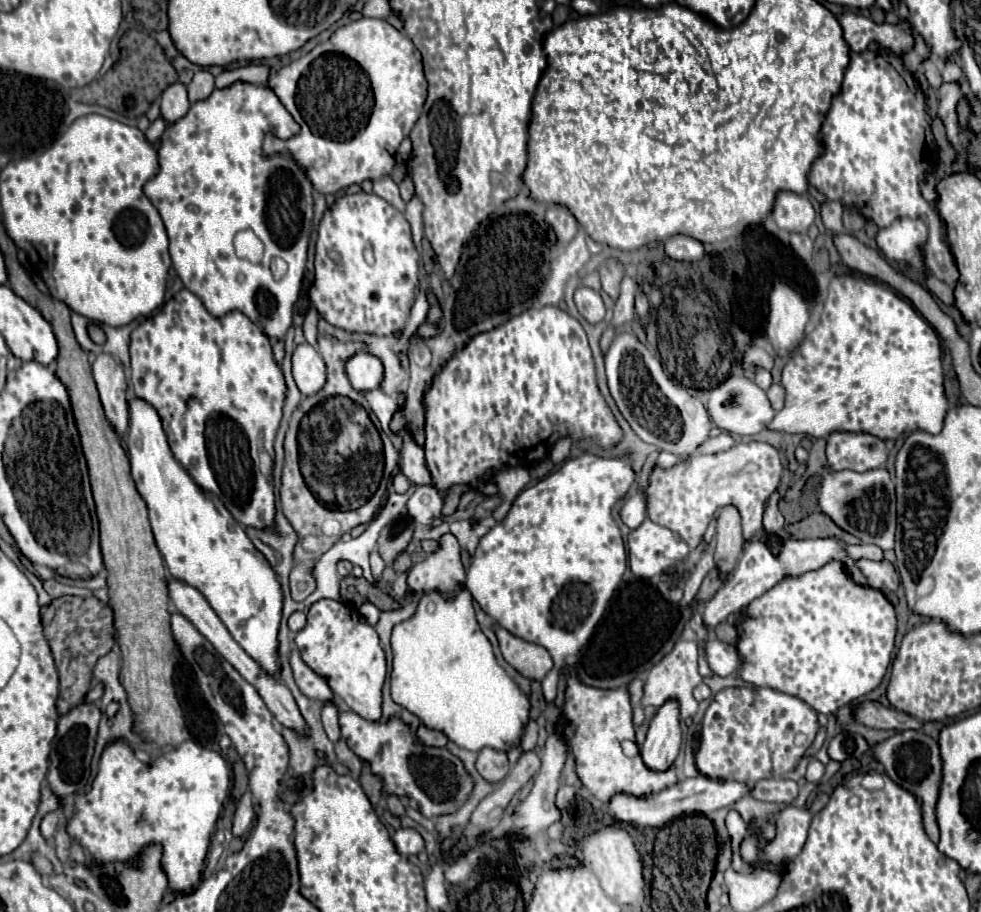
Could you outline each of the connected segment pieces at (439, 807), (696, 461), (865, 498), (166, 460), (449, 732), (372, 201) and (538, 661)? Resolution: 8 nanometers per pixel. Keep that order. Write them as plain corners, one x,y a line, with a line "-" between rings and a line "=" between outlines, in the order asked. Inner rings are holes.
341,713
339,725
341,737
347,741
351,751
359,759
367,761
371,771
381,777
383,791
407,797
409,805
421,809
425,817
453,813
467,801
473,789
473,779
463,769
463,763
447,749
415,743
415,735
405,723
401,723
401,719
393,717
387,723
373,723
365,721
357,713
=
739,443
729,451
715,455
693,455
687,461
679,461
673,469
659,469
651,473
651,481
647,487
647,515
657,525
663,525
677,533
689,549
697,549
701,543
709,521
717,507
735,505
741,513
743,535
753,539
763,531
761,519
765,511
765,503
779,489
781,483
781,457
779,449
769,443
=
885,467
871,469
871,471
839,471
821,473
821,487
819,487
819,509
843,531
861,539
861,543
873,543
881,549
893,549
895,541
895,483
=
133,399
133,401
129,401
129,415
131,415
129,417
131,433
129,433
127,449
129,449
129,457
131,457
131,475
137,485
139,495
147,503
154,539
157,547
161,547
161,555
165,559
169,575
173,579
179,579
179,581
195,587
209,601
209,605
213,607
217,617
229,629
233,639
243,647
243,651
251,659
255,659
257,665
269,677
275,677
279,681
281,679
279,677
281,661
279,661
279,639
277,637
279,637
279,625
281,625
281,617
283,617
283,599
285,599
279,577
261,557
257,557
253,553
253,543
247,539
245,529
231,517
231,513
225,509
225,505
215,495
201,491
193,483
193,479
187,475
187,471
179,465
179,461
175,461
157,411
149,403
145,403
141,399
=
461,591
455,599
451,601
445,601
441,593
429,593
425,595
421,601
419,601
419,607
417,607
417,613
409,619
409,621
403,621
399,625
393,627
393,635
391,635
391,647
393,647
393,669
391,669
391,697
397,705
405,707
407,711
411,711
413,715
419,717
419,721
427,727
427,729
435,729
435,731
441,731
447,735
449,741
453,741
455,745
459,745
461,749
467,749
467,751
475,751
479,753
483,747
491,747
491,749
497,749
497,751
509,751
511,747
519,745
521,743
521,737
523,737
523,731
525,731
525,725
529,723
529,709
531,709
531,703
529,703
529,695
521,693
519,685
509,677
509,673
497,663
495,655
493,655
493,649
491,649
491,643
489,639
481,633
479,629
479,623
475,619
475,611
473,611
473,605
471,605
471,593
469,591
=
353,193
353,195
343,195
339,197
323,215
321,223
319,223
319,237
317,237
317,253
315,253
315,283
309,291
309,299
313,301
313,305
317,307
317,311
321,313
321,317
325,317
331,325
337,325
345,331
365,331
365,333
375,333
375,335
391,335
397,333
405,327
407,323
407,315
417,291
417,271
419,271
419,253
411,241
411,229
409,223
405,221
405,217
393,207
389,205
385,199
377,197
375,193
-
329,251
335,253
335,257
329,257
=
497,627
495,635
497,635
497,641
499,641
505,661
511,667
515,667
517,671
521,671
525,677
541,681
551,671
553,661
545,647
541,647
537,643
523,641
523,639
511,635
503,627

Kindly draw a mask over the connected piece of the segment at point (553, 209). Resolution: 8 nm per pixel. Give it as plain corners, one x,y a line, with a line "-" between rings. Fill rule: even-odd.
551,205
547,209
545,219
555,229
559,243
569,243
579,231
579,223
577,223
575,215
565,205

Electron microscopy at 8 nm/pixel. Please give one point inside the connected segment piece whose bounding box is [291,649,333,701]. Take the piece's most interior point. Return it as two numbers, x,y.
315,687

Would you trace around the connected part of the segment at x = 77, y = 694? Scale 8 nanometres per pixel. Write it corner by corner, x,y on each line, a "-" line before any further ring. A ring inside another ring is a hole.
59,597
53,601
55,617
49,627
45,627
45,637
49,641
51,653
55,657
55,665
59,671
59,701
57,709
61,713
71,711
75,705
85,701
85,695
91,681
91,669
95,661
109,653
115,645
115,627
113,627
113,611
101,599
93,597

